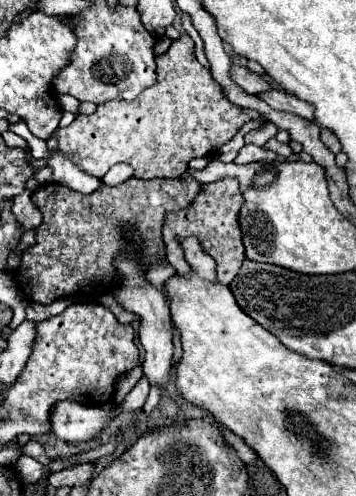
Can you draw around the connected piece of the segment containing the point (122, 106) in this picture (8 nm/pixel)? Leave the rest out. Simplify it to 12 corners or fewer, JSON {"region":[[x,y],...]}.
{"region":[[181,35],[157,83],[57,129],[101,179],[181,177],[249,121]]}

